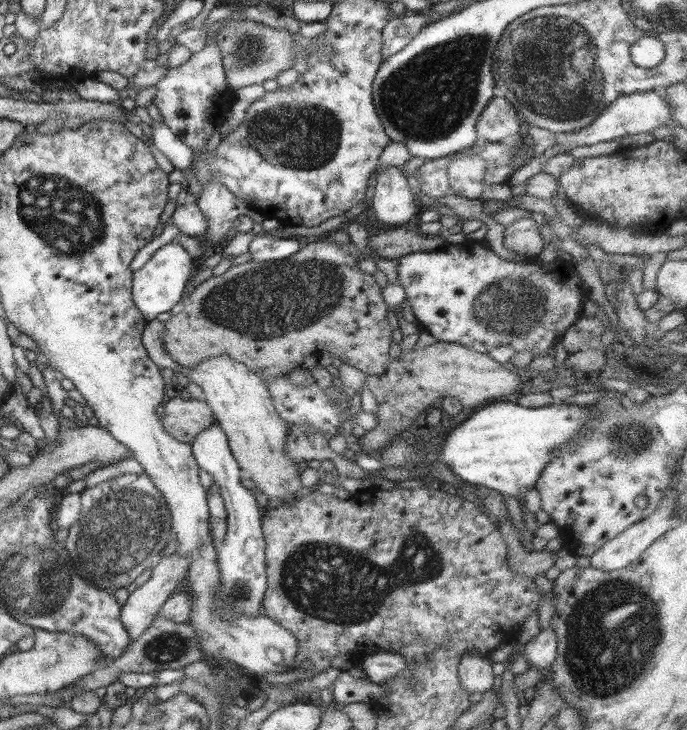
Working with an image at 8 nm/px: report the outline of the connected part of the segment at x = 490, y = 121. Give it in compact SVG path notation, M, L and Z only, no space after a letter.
M501 95L494 96L488 103L483 107L483 111L479 113L475 128L476 134L480 141L487 142L498 142L505 136L513 136L518 134L519 120L518 113L515 108L511 106Z

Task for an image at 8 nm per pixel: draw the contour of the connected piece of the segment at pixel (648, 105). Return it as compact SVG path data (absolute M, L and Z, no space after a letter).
M645 91L633 94L621 95L607 105L605 110L589 125L581 127L577 131L563 133L563 138L555 139L555 145L563 146L565 153L577 146L589 146L597 142L609 142L609 140L620 139L625 134L639 134L639 132L651 132L653 128L663 126L664 122L671 118L671 108L662 96L661 92Z

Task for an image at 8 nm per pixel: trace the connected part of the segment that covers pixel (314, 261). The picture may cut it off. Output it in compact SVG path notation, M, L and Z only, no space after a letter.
M324 239L319 242L311 242L301 245L301 249L297 253L276 261L253 262L246 261L238 266L230 266L228 270L221 276L212 276L208 280L201 282L196 286L188 296L189 303L183 306L183 309L176 315L171 315L167 321L163 323L165 331L161 338L163 349L167 355L174 360L178 366L187 369L195 367L197 363L205 361L207 357L215 355L227 355L237 362L241 362L247 369L255 373L261 380L273 377L273 375L287 375L295 367L302 366L305 356L317 358L321 351L327 351L331 358L337 357L341 363L348 364L361 370L370 378L373 375L383 374L390 357L388 354L389 345L391 344L392 328L387 322L387 304L381 298L381 290L375 284L374 278L369 274L364 274L359 270L357 259L349 253L347 247L341 247L335 243L326 242Z

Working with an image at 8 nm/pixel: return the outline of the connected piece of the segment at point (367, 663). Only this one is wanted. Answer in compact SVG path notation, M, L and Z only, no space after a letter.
M379 652L363 658L359 667L367 675L367 681L379 685L389 682L395 673L401 673L401 669L405 667L405 660L401 658L401 654Z

